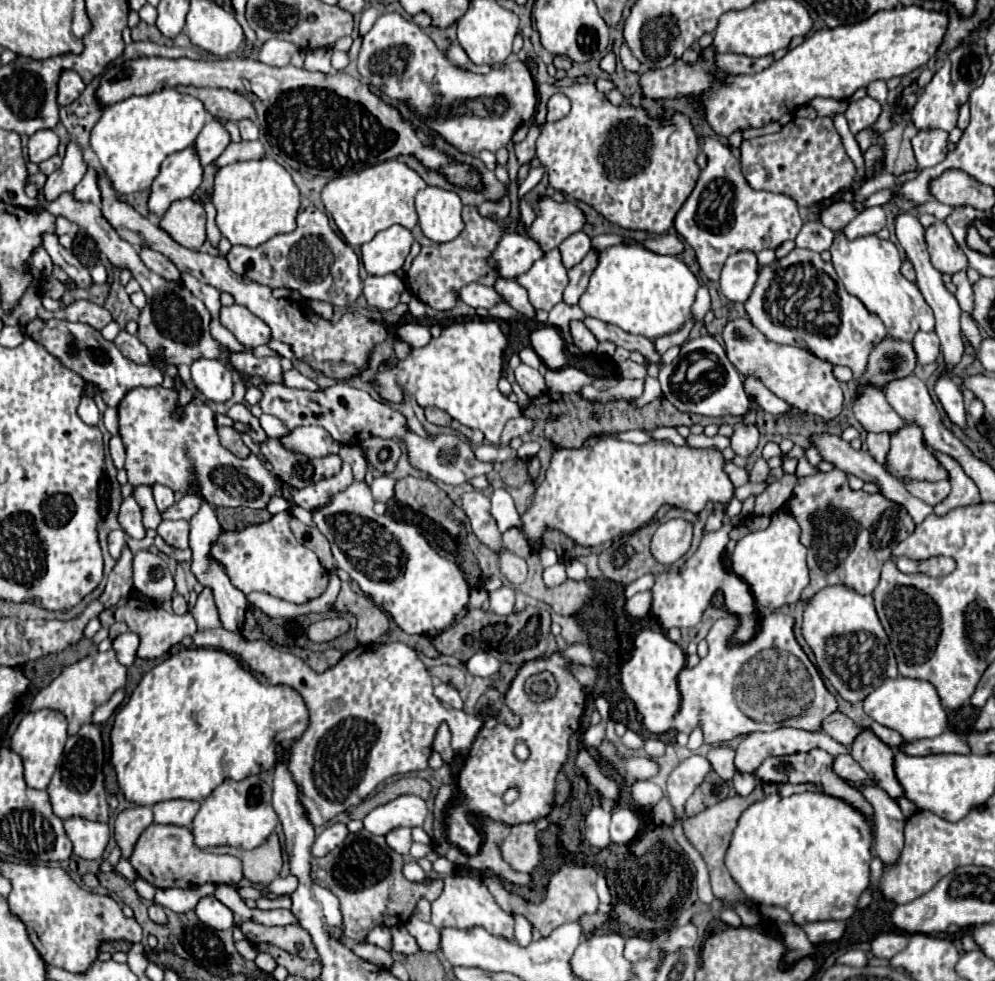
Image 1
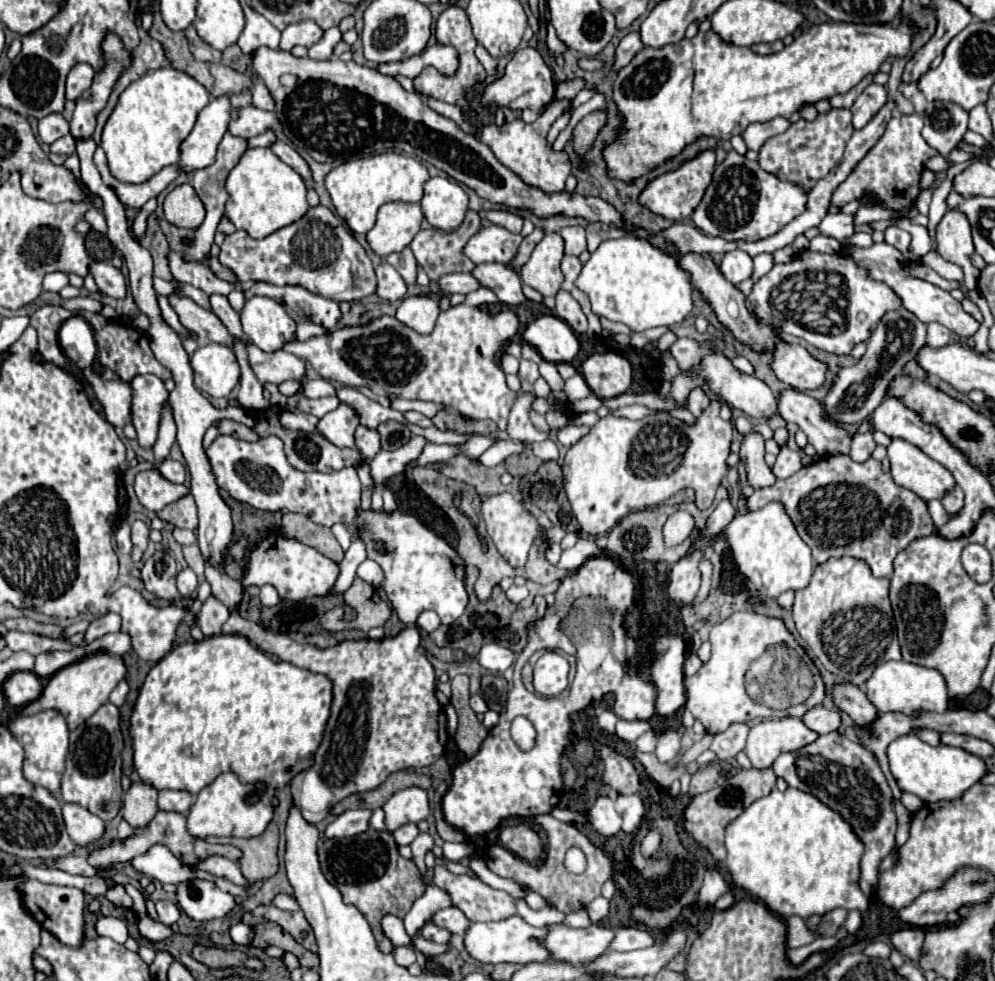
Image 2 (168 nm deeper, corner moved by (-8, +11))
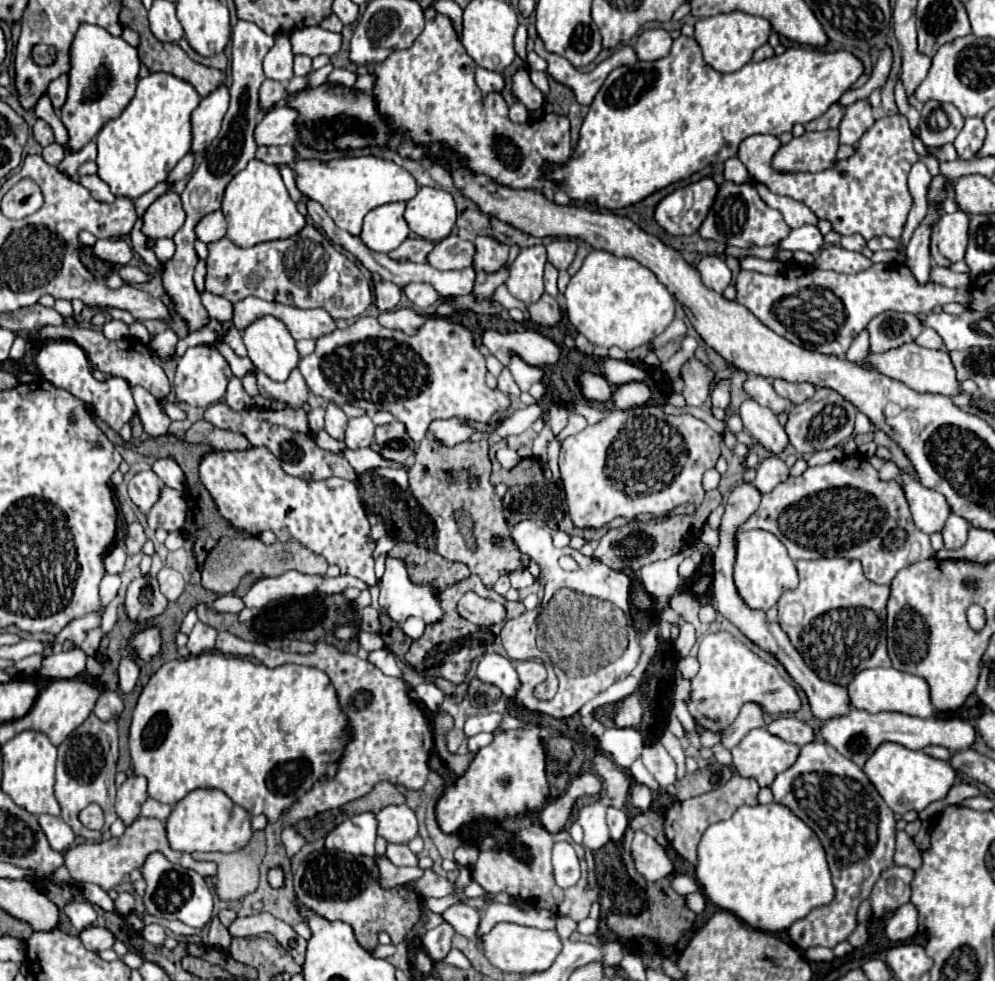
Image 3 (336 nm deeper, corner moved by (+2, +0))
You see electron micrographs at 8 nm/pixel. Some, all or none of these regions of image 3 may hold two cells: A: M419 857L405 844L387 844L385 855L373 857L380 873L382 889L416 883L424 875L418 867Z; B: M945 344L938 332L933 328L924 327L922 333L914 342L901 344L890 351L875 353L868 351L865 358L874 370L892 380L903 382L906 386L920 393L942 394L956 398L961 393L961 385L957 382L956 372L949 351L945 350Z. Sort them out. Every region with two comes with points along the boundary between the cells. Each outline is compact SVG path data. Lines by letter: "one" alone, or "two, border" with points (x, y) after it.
A: two, border (384, 857), (396, 865), (417, 867)
B: two, border (915, 340), (924, 347), (943, 348)

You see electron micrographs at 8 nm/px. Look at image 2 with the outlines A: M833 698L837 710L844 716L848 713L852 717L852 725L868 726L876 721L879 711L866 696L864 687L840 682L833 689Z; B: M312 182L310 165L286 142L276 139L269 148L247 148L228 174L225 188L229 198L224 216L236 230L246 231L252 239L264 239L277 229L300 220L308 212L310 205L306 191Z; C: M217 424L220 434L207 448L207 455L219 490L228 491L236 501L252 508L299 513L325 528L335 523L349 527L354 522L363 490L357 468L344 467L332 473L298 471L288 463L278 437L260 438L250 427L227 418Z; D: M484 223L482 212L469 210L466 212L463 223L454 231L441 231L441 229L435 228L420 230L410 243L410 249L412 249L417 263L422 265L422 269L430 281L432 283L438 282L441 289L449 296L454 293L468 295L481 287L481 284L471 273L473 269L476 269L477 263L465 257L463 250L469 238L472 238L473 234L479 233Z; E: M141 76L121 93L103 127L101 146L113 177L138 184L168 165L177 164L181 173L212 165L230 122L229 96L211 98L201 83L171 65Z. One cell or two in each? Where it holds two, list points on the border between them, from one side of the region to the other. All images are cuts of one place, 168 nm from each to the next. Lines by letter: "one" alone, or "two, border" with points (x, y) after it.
A: one
B: two, border (268, 148), (289, 164), (308, 184)
C: two, border (220, 434), (228, 434), (246, 441), (255, 441), (260, 438)
D: two, border (470, 272), (450, 272), (444, 274), (438, 282)
E: two, border (211, 98), (199, 111), (191, 130), (181, 141), (177, 163)

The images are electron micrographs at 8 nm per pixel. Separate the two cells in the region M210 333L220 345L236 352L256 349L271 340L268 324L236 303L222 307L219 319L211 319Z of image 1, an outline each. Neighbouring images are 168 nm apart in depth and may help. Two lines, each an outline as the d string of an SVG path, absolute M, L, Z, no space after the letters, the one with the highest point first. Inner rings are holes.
M234 303L232 306L222 307L219 321L229 332L232 332L234 338L247 351L267 345L271 340L271 330L268 324L252 314L246 306Z
M211 319L210 333L212 338L217 340L220 345L225 345L226 347L231 348L231 350L236 352L247 351L247 349L244 348L244 346L242 346L242 344L240 344L236 338L234 338L232 332L229 332L229 330L227 330L226 327L220 323L219 319Z

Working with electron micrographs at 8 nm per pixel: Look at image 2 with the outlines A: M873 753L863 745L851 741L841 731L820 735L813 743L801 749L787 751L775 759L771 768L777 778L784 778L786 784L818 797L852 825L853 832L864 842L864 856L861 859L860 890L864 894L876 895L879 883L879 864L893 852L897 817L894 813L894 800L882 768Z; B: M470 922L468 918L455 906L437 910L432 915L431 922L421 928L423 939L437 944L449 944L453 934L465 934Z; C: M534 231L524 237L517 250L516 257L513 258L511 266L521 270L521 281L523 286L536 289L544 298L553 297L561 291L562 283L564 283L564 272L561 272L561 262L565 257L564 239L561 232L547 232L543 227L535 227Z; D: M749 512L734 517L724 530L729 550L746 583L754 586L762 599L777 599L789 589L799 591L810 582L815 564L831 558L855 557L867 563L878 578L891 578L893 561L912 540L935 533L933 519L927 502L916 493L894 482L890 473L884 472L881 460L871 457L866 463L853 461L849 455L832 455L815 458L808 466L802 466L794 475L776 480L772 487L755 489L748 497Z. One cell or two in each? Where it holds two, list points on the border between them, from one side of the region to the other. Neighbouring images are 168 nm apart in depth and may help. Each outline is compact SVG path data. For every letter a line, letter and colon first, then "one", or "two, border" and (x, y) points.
A: one
B: two, border (431, 922), (445, 928), (451, 935)
C: two, border (547, 232), (532, 249), (531, 255), (520, 269)
D: two, border (749, 512), (774, 500), (781, 503), (799, 537), (809, 547), (815, 563)

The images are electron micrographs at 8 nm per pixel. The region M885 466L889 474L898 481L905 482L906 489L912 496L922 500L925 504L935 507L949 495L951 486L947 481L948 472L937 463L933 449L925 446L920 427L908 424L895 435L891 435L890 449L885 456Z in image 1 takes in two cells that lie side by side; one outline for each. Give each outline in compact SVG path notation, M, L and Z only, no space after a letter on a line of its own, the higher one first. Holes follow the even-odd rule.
M908 424L891 435L890 449L883 466L903 482L935 483L948 478L948 472L937 463L933 449L925 446L921 429L915 424Z
M913 480L905 482L905 485L912 496L932 507L943 502L951 491L951 486L947 480L935 483L923 483L919 480Z

